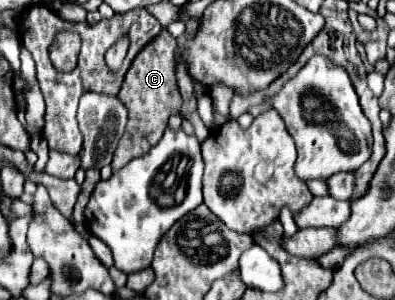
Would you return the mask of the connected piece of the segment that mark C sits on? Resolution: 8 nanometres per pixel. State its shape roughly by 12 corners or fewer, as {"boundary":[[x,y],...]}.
{"boundary":[[152,39],[118,93],[128,125],[114,171],[180,113],[176,39]]}

